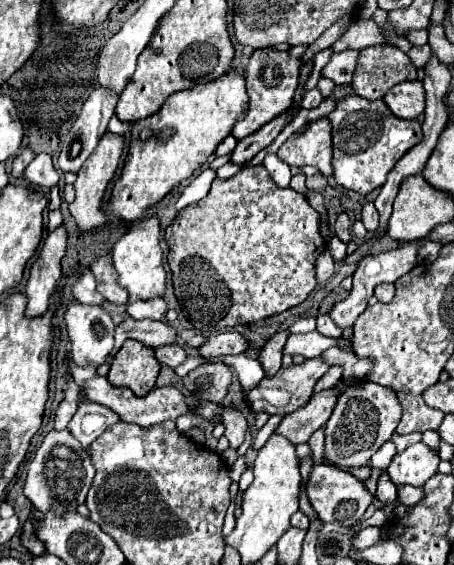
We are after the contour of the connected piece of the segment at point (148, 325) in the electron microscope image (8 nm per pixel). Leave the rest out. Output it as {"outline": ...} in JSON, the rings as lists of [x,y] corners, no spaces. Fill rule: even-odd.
{"outline":[[[126,319],[120,325],[116,325],[114,339],[116,339],[116,345],[114,345],[112,353],[110,353],[110,359],[118,353],[118,349],[122,347],[122,343],[126,339],[136,339],[136,341],[148,345],[148,347],[154,347],[154,345],[164,345],[164,341],[176,341],[178,335],[164,321],[152,321],[152,319],[136,321],[136,319]]]}

